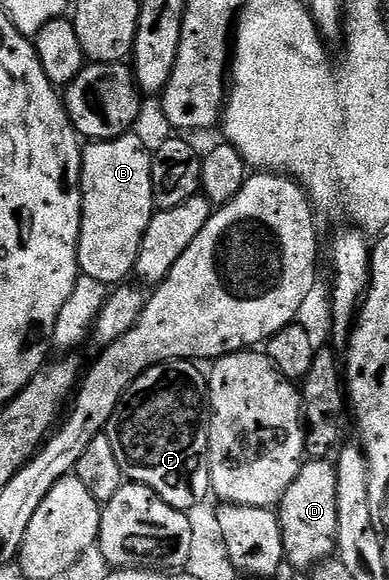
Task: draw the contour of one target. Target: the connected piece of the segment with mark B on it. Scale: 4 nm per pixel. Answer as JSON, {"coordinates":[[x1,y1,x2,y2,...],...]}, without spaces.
{"coordinates":[[129,131,124,136,115,137,109,141,92,141,83,146,80,155,82,159,82,171,80,172,82,223,80,224,78,263,83,276,98,279,98,283,106,287,119,286,133,276,138,251,146,235,146,227,152,222,152,214,156,209,152,186,153,150,147,149,143,139,135,137,134,134,135,132]]}

